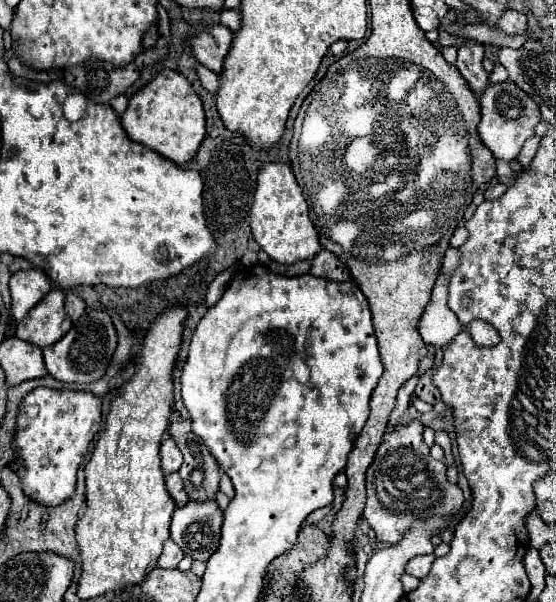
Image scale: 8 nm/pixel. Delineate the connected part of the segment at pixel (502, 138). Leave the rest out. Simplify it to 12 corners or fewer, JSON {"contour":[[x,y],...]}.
{"contour":[[512,81],[480,97],[478,133],[496,159],[514,161],[540,123]]}

